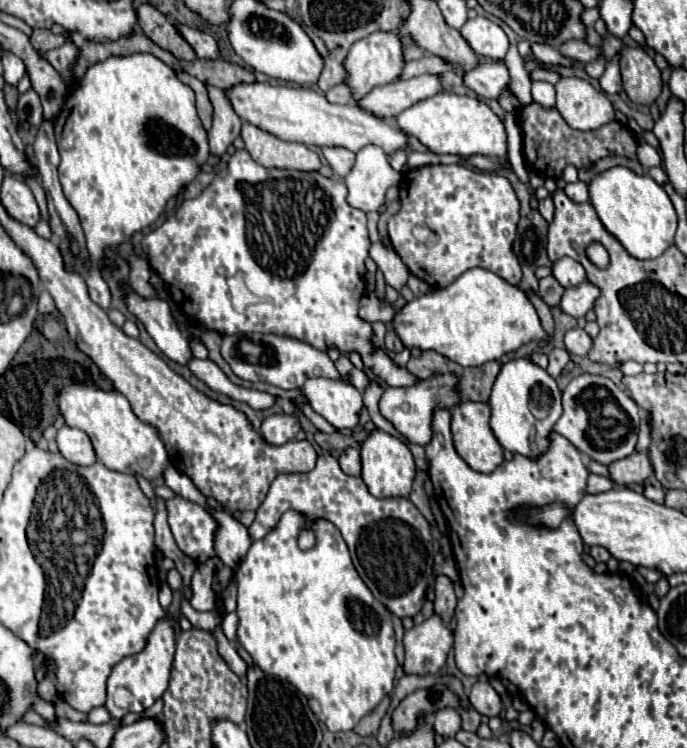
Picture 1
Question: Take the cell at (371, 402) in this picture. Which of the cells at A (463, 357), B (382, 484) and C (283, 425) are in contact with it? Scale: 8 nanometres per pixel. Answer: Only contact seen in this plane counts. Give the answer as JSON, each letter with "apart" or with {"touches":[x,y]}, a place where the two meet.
{"A":"apart","B":{"touches":[389,434]},"C":"apart"}

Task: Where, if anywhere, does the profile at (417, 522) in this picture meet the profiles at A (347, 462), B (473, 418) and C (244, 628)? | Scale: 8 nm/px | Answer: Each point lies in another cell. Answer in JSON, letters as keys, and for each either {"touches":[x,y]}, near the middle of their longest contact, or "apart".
{"A":{"touches":[343,470]},"B":"apart","C":{"touches":[314,544]}}

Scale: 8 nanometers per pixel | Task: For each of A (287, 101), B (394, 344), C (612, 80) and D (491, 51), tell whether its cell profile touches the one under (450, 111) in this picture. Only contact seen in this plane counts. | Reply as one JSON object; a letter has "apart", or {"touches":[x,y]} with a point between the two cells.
{"A":{"touches":[399,127]},"B":"apart","C":"apart","D":"apart"}

